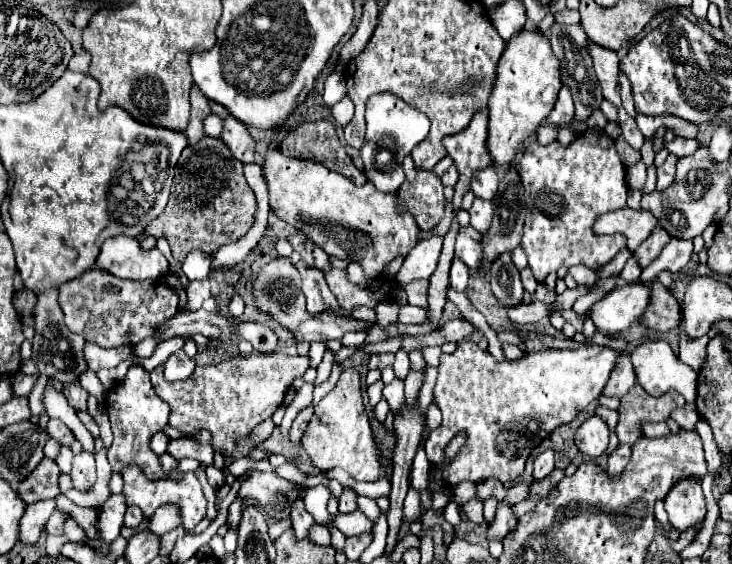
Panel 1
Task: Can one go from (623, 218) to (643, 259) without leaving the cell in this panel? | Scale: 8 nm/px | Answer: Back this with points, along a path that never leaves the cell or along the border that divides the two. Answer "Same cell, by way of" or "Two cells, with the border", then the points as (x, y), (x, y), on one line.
Two cells, with the border (633, 252), (644, 239), (650, 236), (653, 228), (659, 226)

